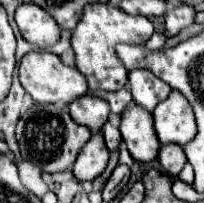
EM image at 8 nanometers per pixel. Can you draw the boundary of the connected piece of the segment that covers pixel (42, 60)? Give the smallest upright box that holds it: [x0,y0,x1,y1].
[19,52,87,104]

